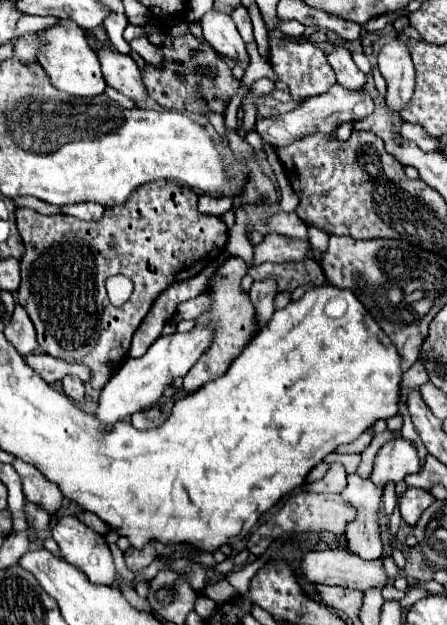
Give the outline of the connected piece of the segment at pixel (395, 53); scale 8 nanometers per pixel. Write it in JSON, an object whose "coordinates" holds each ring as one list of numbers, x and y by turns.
{"coordinates":[[401,39,391,41,379,51,377,61,387,81,387,105,391,111,401,111,409,103,415,87,415,71,407,43]]}

